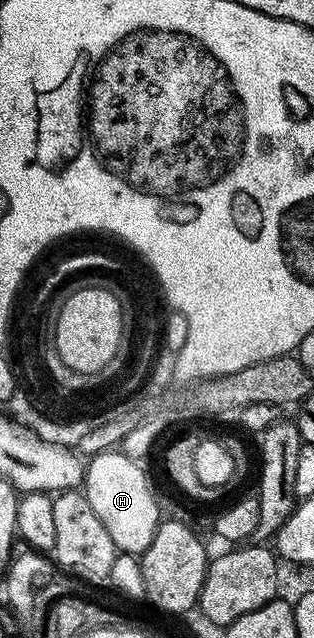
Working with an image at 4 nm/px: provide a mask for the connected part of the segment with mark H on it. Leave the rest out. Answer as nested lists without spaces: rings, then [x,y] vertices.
[[[107,449],[89,460],[84,480],[86,500],[96,509],[96,517],[104,521],[104,529],[123,555],[141,556],[152,545],[160,516],[150,479],[143,464],[118,449]]]

